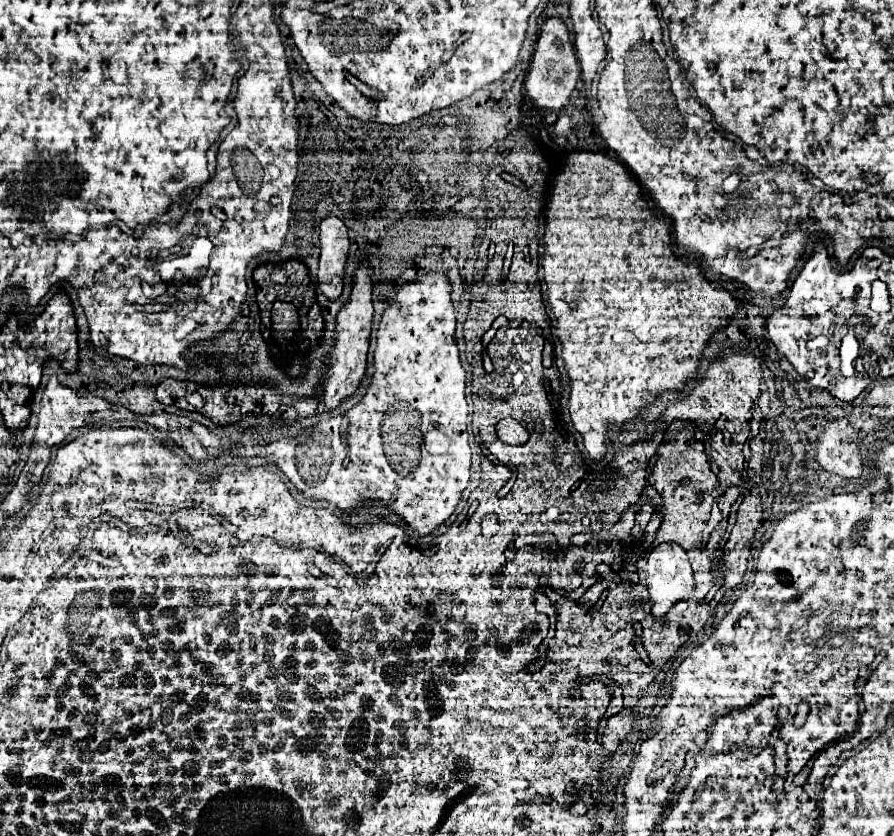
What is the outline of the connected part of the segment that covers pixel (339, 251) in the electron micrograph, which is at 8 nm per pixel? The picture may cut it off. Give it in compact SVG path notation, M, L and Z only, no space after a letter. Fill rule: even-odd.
M328 216L320 224L320 270L318 270L318 290L328 300L338 300L344 286L344 270L348 260L348 230L342 220Z

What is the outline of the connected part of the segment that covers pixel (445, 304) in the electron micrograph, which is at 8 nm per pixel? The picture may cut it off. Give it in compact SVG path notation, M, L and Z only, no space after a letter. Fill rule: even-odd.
M430 272L420 282L404 284L398 290L398 298L389 303L382 316L374 350L376 372L362 402L350 412L306 430L304 436L259 444L250 449L242 446L243 454L242 449L236 447L234 456L266 458L276 464L306 498L326 500L342 514L358 514L364 507L371 513L371 504L365 504L365 500L382 500L385 513L400 516L420 536L432 534L432 530L456 512L470 478L468 408L464 396L466 372L460 364L455 310L450 294L452 286L440 272ZM384 444L392 448L392 454L386 456Z

